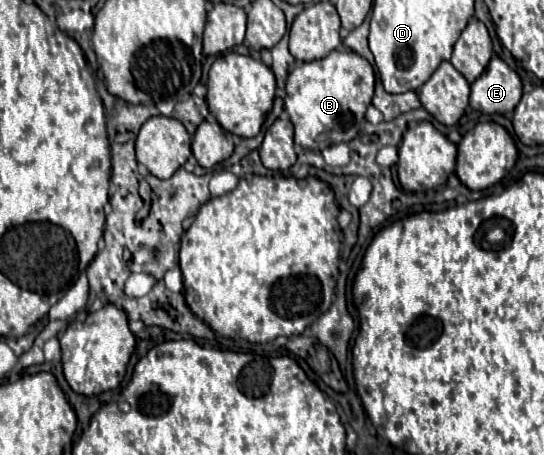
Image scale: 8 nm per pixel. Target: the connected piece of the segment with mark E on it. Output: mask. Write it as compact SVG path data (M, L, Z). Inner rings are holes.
M498 56L490 60L484 74L470 86L470 106L490 116L514 112L520 98L520 76Z

